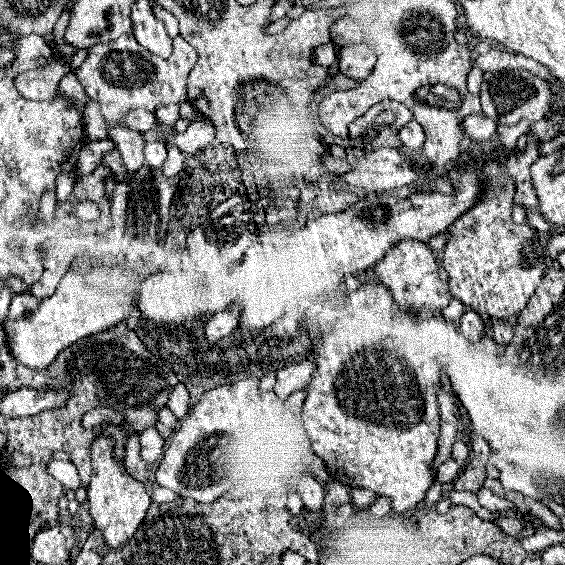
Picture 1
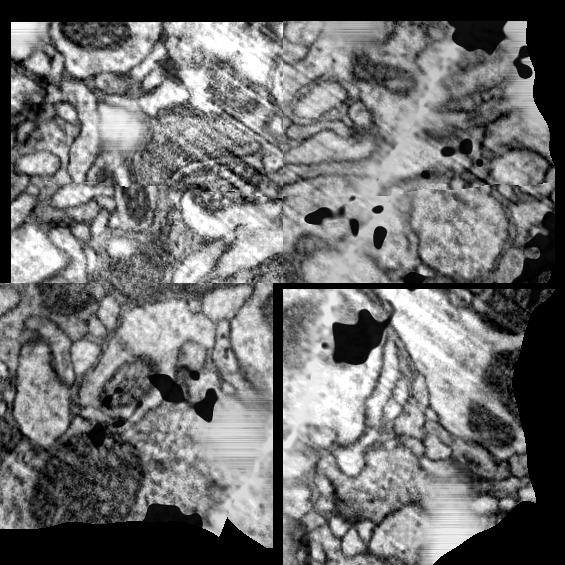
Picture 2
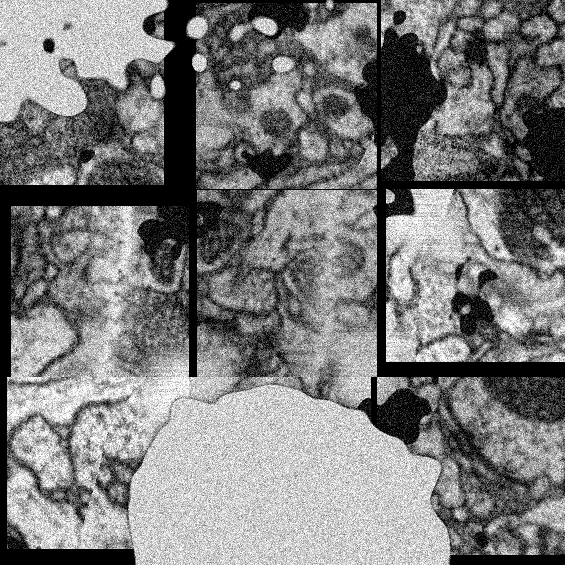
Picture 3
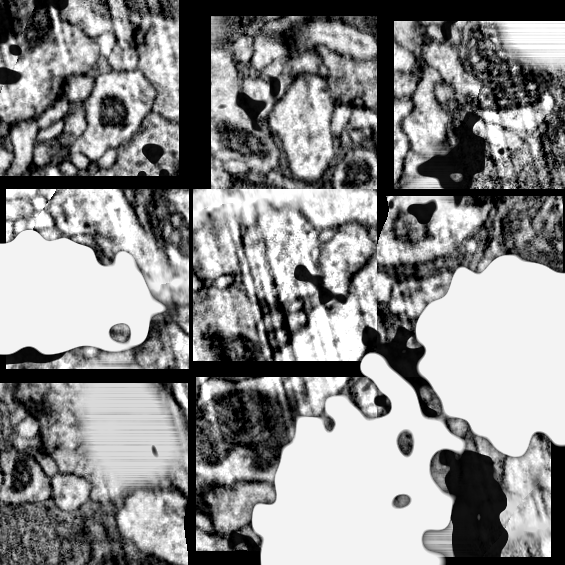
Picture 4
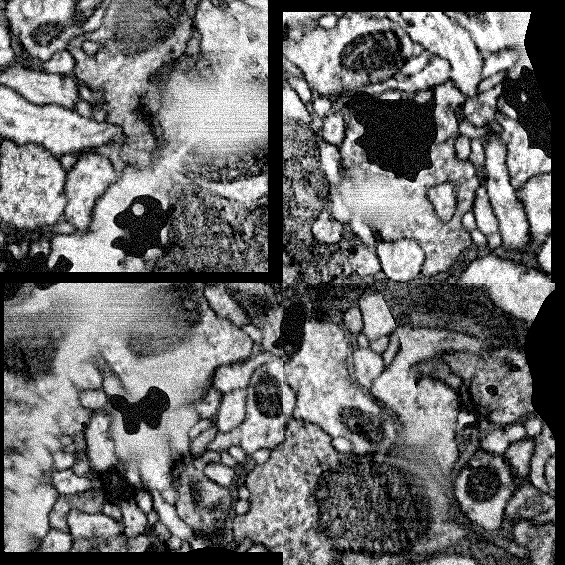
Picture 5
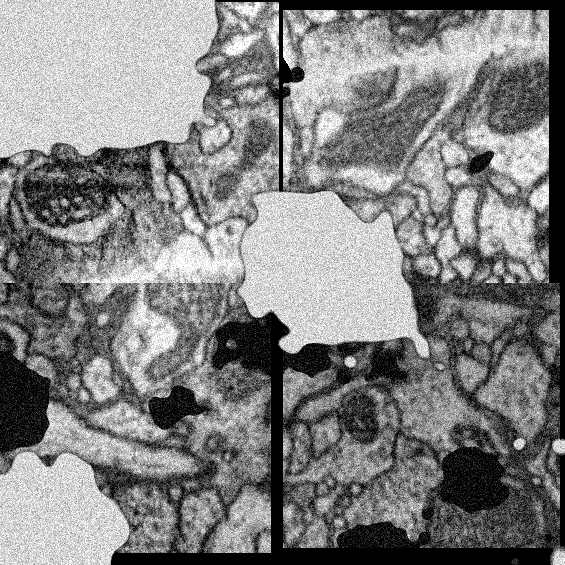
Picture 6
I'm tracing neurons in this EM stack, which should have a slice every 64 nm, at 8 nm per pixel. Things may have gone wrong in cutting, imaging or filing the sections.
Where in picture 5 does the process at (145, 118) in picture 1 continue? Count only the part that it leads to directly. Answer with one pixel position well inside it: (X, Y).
(333, 125)

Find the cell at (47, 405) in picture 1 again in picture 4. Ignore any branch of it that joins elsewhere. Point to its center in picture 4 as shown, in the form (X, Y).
(341, 39)

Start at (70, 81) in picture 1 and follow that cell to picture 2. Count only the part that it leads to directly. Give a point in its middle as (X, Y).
(39, 66)

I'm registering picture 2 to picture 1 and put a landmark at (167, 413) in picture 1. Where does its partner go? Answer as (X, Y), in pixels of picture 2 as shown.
(98, 327)

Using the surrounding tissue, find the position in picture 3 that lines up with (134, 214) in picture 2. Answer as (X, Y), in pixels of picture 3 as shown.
(156, 269)

